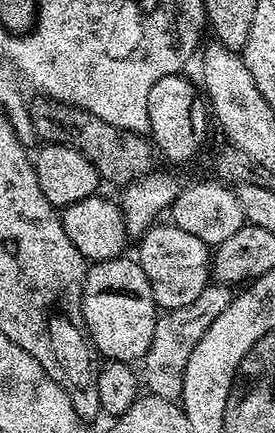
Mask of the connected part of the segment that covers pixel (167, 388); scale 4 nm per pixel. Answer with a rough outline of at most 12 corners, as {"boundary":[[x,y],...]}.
{"boundary":[[211,282],[158,315],[143,357],[152,395],[180,401],[187,362],[234,289]]}

